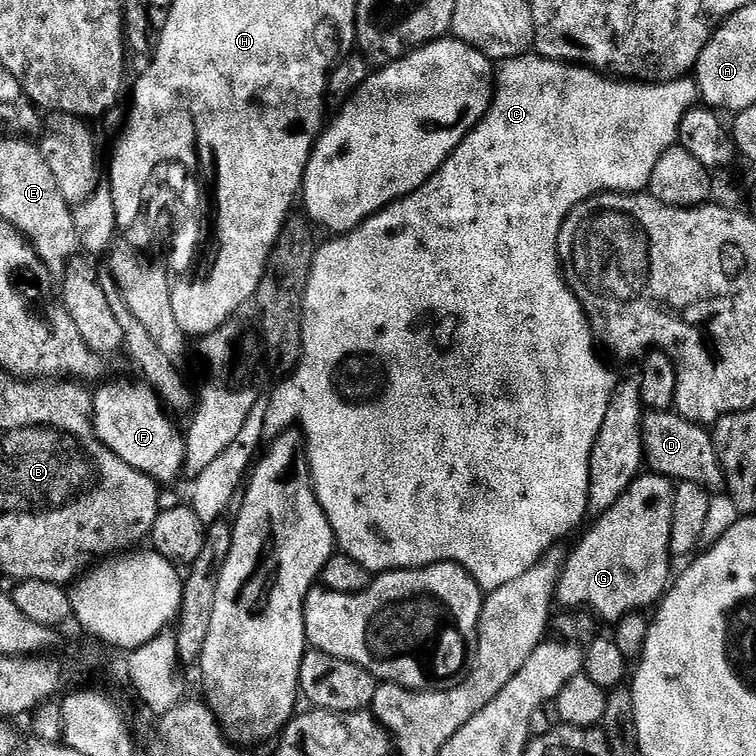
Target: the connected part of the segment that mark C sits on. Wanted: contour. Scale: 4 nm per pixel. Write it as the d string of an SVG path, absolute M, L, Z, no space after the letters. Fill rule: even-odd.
M525 54L525 55L522 55L522 56L516 56L516 57L515 57L515 58L513 58L513 59L512 59L512 60L506 60L506 61L503 61L503 63L501 63L501 64L500 64L500 65L499 65L499 68L498 68L498 71L497 71L497 72L496 72L496 73L495 73L495 76L494 76L494 91L493 91L493 93L492 93L492 104L491 104L491 105L490 105L490 107L489 107L489 108L488 108L488 112L487 112L487 114L485 114L485 115L484 115L484 116L483 116L483 118L482 118L482 119L480 119L480 121L478 121L478 122L477 122L477 124L476 124L476 127L475 127L475 128L473 128L473 129L472 129L472 131L471 131L471 132L469 132L469 133L468 133L468 137L466 137L466 139L464 139L464 140L463 140L463 142L462 142L462 143L461 143L461 144L460 144L460 145L458 145L458 146L457 146L457 147L456 147L456 148L455 148L455 150L453 150L453 151L452 151L452 152L451 152L451 153L450 153L450 154L449 154L449 155L448 155L448 161L446 161L446 163L445 163L445 164L444 164L444 165L443 165L443 166L441 166L441 168L439 168L439 170L437 170L437 171L436 171L436 173L434 173L434 175L433 175L433 176L432 176L432 177L430 177L430 178L429 178L429 180L428 180L428 181L427 181L427 182L426 182L426 183L424 183L424 185L422 185L422 187L420 187L420 189L418 189L418 190L417 190L417 192L411 192L411 193L410 193L410 194L409 194L409 195L408 195L408 196L403 196L403 197L402 197L402 198L401 198L401 199L400 199L400 200L396 200L396 201L395 201L395 202L393 202L393 203L392 203L392 204L387 204L387 205L386 205L386 206L385 206L385 207L384 207L384 209L383 209L383 210L382 210L382 211L380 211L380 212L375 212L375 213L374 213L374 214L373 214L373 215L372 215L372 216L370 216L370 217L368 217L368 219L367 219L367 220L365 220L365 221L364 221L364 223L363 223L363 224L361 224L361 225L360 225L360 227L359 227L359 228L356 228L356 229L354 229L354 231L352 231L352 232L350 232L350 233L347 233L347 234L340 234L340 235L337 235L337 236L336 236L336 237L335 237L335 238L328 238L328 241L326 241L326 242L325 242L325 244L324 244L324 241L323 241L323 243L321 243L321 244L320 244L320 245L319 245L319 247L317 247L317 250L316 250L316 254L315 254L315 256L314 256L314 262L313 262L313 263L312 263L312 269L311 269L311 270L310 270L310 278L309 278L309 279L308 279L308 281L307 281L307 282L306 282L306 294L305 294L305 295L304 295L304 321L303 321L303 322L302 322L302 336L301 336L301 354L300 354L300 361L298 361L298 363L297 363L297 366L296 366L296 369L295 369L295 370L294 370L294 371L293 371L293 372L292 372L292 374L291 374L291 375L289 375L289 376L288 376L288 377L287 377L287 378L284 378L284 379L281 379L281 380L280 380L280 381L279 381L279 382L281 382L281 384L280 384L280 385L278 385L278 386L277 386L277 388L276 388L276 389L274 389L274 390L273 390L273 391L272 391L272 390L271 390L271 392L270 392L270 395L269 395L269 410L267 410L267 412L266 412L266 418L265 418L265 430L264 430L264 435L265 435L265 437L268 437L268 438L275 438L275 437L277 437L277 436L279 436L279 435L280 435L280 433L282 433L282 432L287 432L287 431L289 431L289 429L291 429L291 428L292 428L292 427L293 427L293 425L295 425L295 424L292 424L292 423L294 423L294 422L295 422L295 420L297 420L297 422L298 422L298 423L300 423L300 425L298 425L298 428L299 428L299 431L300 431L300 432L301 432L301 433L302 433L302 435L303 435L303 437L304 437L304 442L305 442L305 445L306 445L306 459L307 459L307 461L308 461L308 470L309 470L309 472L311 472L311 473L312 473L312 489L313 489L313 490L315 490L315 491L316 491L316 497L317 497L317 498L318 498L318 502L319 502L319 503L320 503L320 505L321 505L321 506L322 506L322 510L323 510L323 511L324 511L324 513L325 513L325 514L326 514L326 518L327 518L327 519L328 519L328 521L329 521L329 522L330 522L330 526L331 526L331 527L332 527L332 534L333 534L333 537L334 537L334 540L335 540L335 543L336 543L336 544L337 544L337 545L338 545L338 548L339 548L339 551L340 551L340 552L341 552L341 553L343 553L343 555L346 555L346 556L349 556L349 557L350 557L350 558L354 558L354 562L362 562L362 566L366 566L366 567L367 567L367 568L368 568L368 570L369 570L369 572L371 572L371 573L373 573L373 574L379 574L379 573L381 573L381 572L391 572L391 571L393 571L393 570L395 570L395 569L397 569L397 568L424 568L424 567L426 567L426 566L427 566L427 564L457 564L457 565L458 565L458 566L462 566L462 567L463 567L463 568L465 568L465 569L466 569L466 571L467 571L467 572L468 572L468 573L469 573L469 574L470 574L470 575L471 575L471 576L472 576L472 580L473 580L473 582L475 582L475 583L476 583L476 584L477 584L477 586L479 586L479 587L480 587L480 589L481 589L481 590L483 590L483 591L484 591L484 592L485 592L485 593L489 593L489 592L493 592L493 591L494 591L494 590L498 590L498 586L506 586L506 582L514 582L514 578L518 578L518 577L520 577L520 576L521 576L521 575L522 575L522 574L526 574L526 570L530 570L530 569L531 569L531 568L532 568L532 567L533 567L533 566L534 566L534 565L535 565L535 564L536 564L536 563L538 563L538 561L539 561L539 560L541 560L541 558L543 558L543 556L544 556L544 555L545 555L545 554L547 554L547 552L549 552L549 551L550 551L550 550L551 550L551 548L554 548L554 547L557 547L557 545L559 545L559 544L560 544L560 543L561 543L561 542L564 542L564 541L560 541L560 540L564 540L564 539L566 539L566 538L567 538L567 536L568 536L568 535L570 535L570 534L571 534L571 532L572 532L572 531L574 531L574 530L575 530L575 528L576 528L576 527L578 527L578 526L579 526L579 524L580 524L580 523L582 523L582 522L583 522L583 520L584 520L584 515L586 515L586 514L587 514L587 515L589 515L589 512L590 512L590 509L589 509L589 506L588 506L588 487L589 487L589 486L590 486L590 454L591 454L591 453L592 453L592 451L593 451L593 450L594 450L594 442L595 442L595 441L596 441L596 439L597 439L597 438L598 438L598 430L602 430L602 418L606 418L606 406L610 406L610 398L611 398L611 397L612 397L612 390L613 390L613 388L615 388L615 387L616 387L616 385L617 385L617 383L618 383L618 380L617 380L617 377L615 377L615 378L614 378L614 377L612 377L612 372L611 372L611 370L610 370L610 369L608 369L608 368L607 368L607 366L606 366L606 365L604 365L604 364L603 364L603 362L602 362L602 361L600 361L600 356L599 356L599 354L598 354L598 353L596 353L596 348L597 348L597 345L596 345L596 344L595 344L595 343L594 343L594 337L593 337L593 335L592 335L592 323L591 323L591 322L589 322L589 321L588 321L588 316L587 316L587 315L586 315L586 314L585 314L585 313L584 313L584 307L582 307L582 305L580 305L580 303L579 303L579 302L578 302L578 298L577 298L577 297L576 297L576 295L575 295L575 294L573 294L573 292L572 292L572 289L571 289L571 288L569 288L569 286L568 286L568 281L567 281L567 280L565 280L565 278L564 278L564 273L563 273L563 271L562 271L562 269L561 269L561 267L560 267L560 252L559 252L559 251L558 251L558 250L557 250L557 248L556 248L556 243L557 243L557 242L558 242L558 238L559 238L559 237L560 237L560 231L561 231L561 230L562 230L562 226L563 226L563 225L564 225L564 220L565 220L565 218L566 218L566 217L567 217L567 216L568 216L568 215L569 215L569 214L570 214L570 213L572 213L572 211L573 211L573 210L574 210L574 209L575 209L575 208L576 208L576 207L577 207L577 206L578 206L578 205L579 205L579 204L581 204L581 203L582 203L582 202L586 202L586 201L587 201L587 200L590 200L590 199L592 199L592 197L593 197L593 196L598 196L598 195L601 195L601 194L640 194L640 193L643 193L643 192L644 192L644 191L645 191L645 189L647 189L647 187L648 187L648 184L649 184L649 183L650 183L650 182L651 182L651 175L652 175L652 174L654 174L654 166L655 166L655 163L656 163L656 162L658 162L658 160L659 160L659 159L662 159L662 158L664 158L664 155L665 155L665 154L666 154L666 152L667 152L667 150L668 150L668 148L671 148L671 147L672 147L672 146L673 146L673 145L675 145L675 144L676 144L676 143L677 143L677 136L678 136L678 134L679 134L679 124L680 124L680 123L681 123L681 122L682 122L682 120L683 120L683 116L684 116L684 115L686 115L686 114L687 114L687 112L688 112L688 111L690 111L690 110L691 110L691 109L692 109L692 108L695 108L695 107L697 107L697 104L698 104L698 89L697 89L697 87L696 87L696 81L695 81L695 79L692 79L692 78L681 78L681 79L678 79L678 80L667 80L667 81L666 81L666 83L664 83L664 84L645 84L645 83L643 83L643 82L621 82L621 81L620 81L620 80L619 80L619 79L616 79L616 78L609 78L609 77L607 77L607 76L605 76L605 75L603 75L603 74L601 74L601 73L599 73L599 72L597 72L597 71L595 71L595 70L593 70L593 69L591 69L591 68L589 68L589 67L587 67L587 66L581 66L581 65L579 65L579 64L573 64L573 63L571 63L571 62L565 62L565 61L562 61L562 60L548 60L548 59L547 59L547 58L545 58L545 56L541 56L541 55L539 55L539 54Z

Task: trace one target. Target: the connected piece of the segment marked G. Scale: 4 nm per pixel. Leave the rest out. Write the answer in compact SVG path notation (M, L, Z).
M637 476L610 510L595 517L592 529L577 542L576 549L567 553L556 584L555 603L564 610L587 610L600 622L624 620L643 608L659 605L673 575L670 530L675 493L676 484L664 476Z

